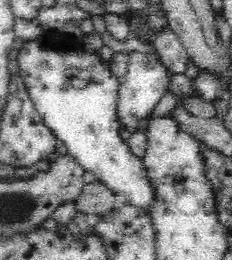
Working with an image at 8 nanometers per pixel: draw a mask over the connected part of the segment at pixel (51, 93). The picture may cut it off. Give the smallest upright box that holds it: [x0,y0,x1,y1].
[16,31,156,211]

